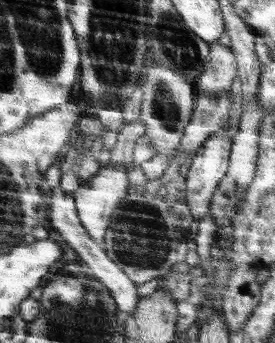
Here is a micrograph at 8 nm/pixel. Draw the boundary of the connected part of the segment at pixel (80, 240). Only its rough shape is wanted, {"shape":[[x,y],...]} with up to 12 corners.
{"shape":[[50,192],[52,228],[108,285],[126,316],[142,301],[139,284],[94,241],[75,194]]}

